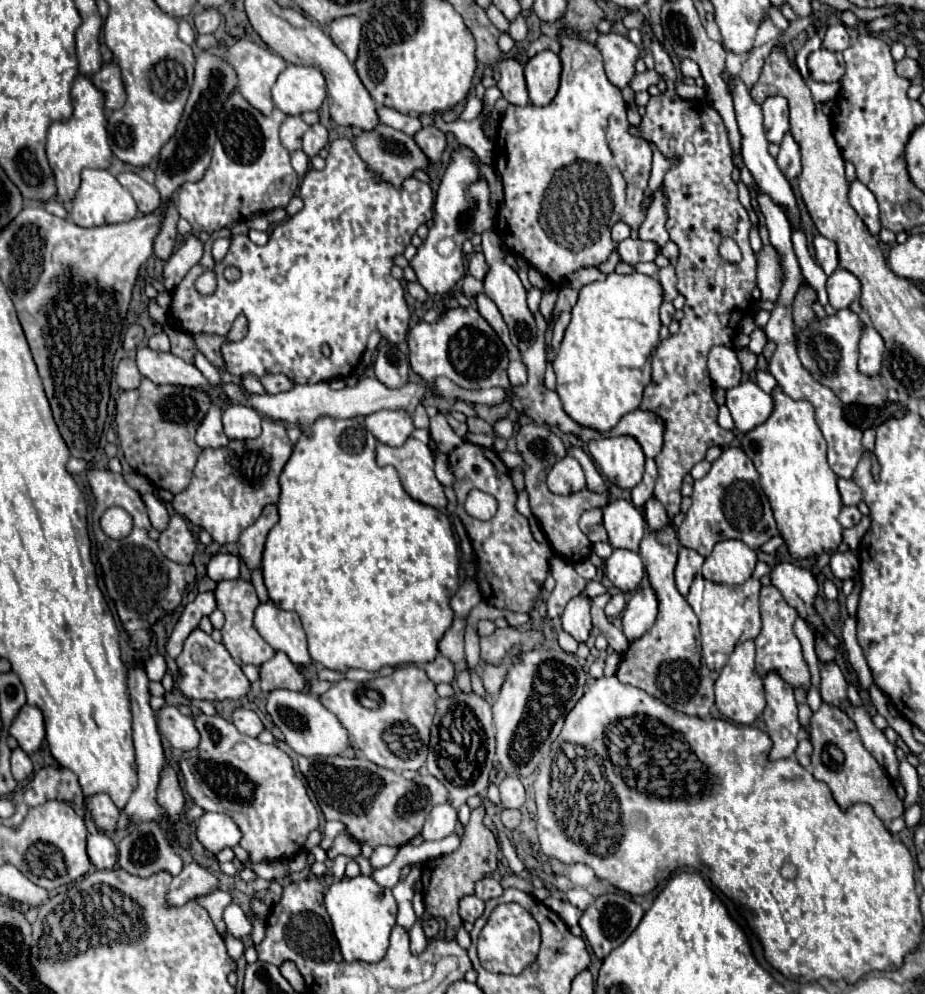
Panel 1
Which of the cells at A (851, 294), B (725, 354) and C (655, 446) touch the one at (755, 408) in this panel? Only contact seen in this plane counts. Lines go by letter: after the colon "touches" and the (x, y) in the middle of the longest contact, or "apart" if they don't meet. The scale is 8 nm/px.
A: apart
B: touches (735, 385)
C: apart

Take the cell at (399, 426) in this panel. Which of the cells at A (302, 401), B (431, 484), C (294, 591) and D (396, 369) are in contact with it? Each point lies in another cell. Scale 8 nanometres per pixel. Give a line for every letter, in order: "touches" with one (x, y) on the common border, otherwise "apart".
A: touches (390, 409)
B: touches (393, 445)
C: touches (370, 433)
D: apart

